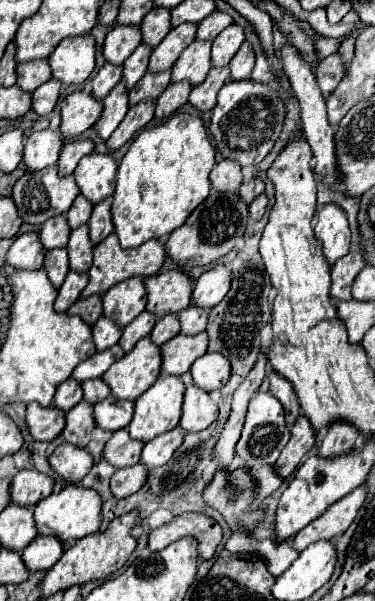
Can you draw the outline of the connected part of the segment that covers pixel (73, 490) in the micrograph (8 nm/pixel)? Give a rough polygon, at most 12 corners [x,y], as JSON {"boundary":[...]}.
{"boundary":[[69,484],[35,506],[39,534],[99,532],[101,496]]}

